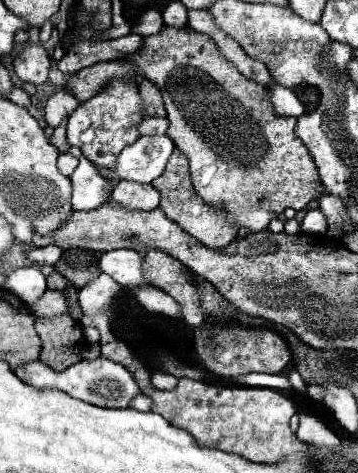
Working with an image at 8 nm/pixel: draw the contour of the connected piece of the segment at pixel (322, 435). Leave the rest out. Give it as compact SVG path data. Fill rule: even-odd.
M300 414L300 426L296 436L302 442L308 444L316 444L316 446L328 446L328 448L338 448L340 446L340 438L316 416L312 414Z

